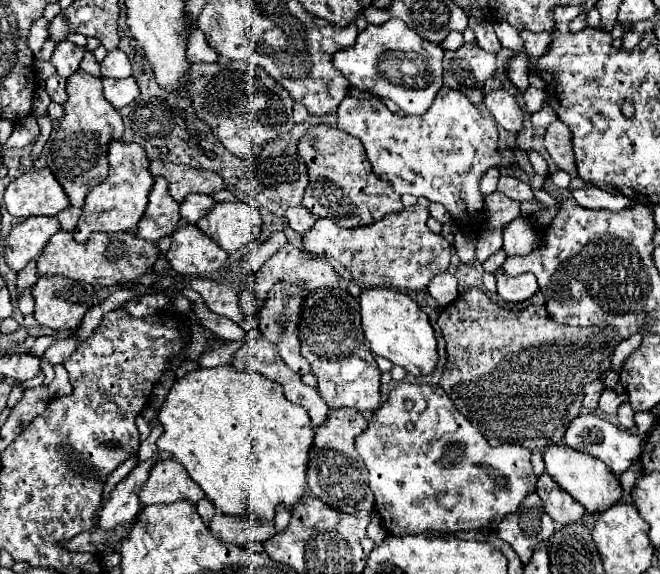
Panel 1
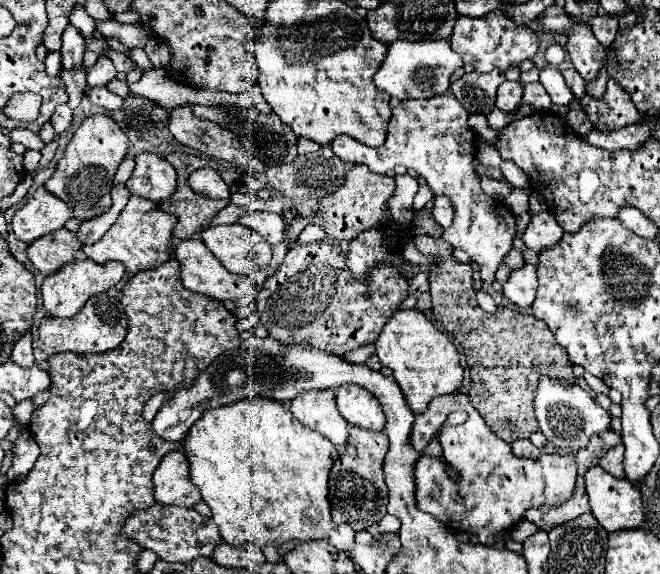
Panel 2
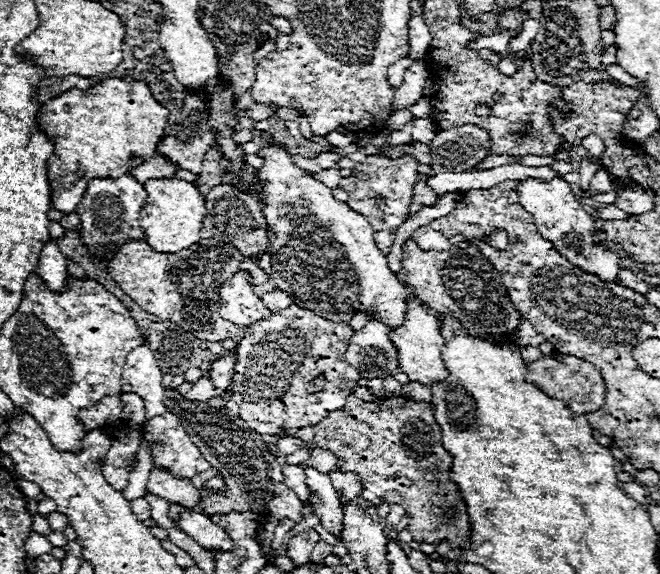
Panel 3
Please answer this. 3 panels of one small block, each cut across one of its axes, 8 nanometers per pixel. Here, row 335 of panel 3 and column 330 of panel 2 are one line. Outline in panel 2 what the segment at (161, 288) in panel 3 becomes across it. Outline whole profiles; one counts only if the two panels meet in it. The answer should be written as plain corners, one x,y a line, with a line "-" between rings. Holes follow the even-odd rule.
354,164
348,172
346,172
346,180
342,182
342,186
318,200
316,210
318,210
318,226
324,228
324,232
336,240
336,242
350,242
354,240
360,232
374,228
382,222
384,214
386,214
386,200
392,196
394,192
394,180
388,176
380,176
368,170
366,164

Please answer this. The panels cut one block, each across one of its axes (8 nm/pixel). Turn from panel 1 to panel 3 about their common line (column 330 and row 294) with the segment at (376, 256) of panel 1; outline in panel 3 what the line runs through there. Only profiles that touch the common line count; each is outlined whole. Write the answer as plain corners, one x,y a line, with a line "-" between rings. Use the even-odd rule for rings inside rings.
236,272
224,286
220,288
220,316
238,326
250,326
258,320
270,316
270,310
264,306
260,296
256,296
254,286
248,282
248,272

